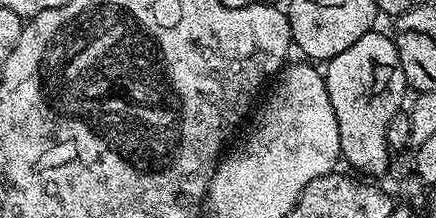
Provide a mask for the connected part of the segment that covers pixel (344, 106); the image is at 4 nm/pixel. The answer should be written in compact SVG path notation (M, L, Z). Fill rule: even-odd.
M379 30L367 32L361 38L357 38L357 42L349 46L349 50L341 50L341 54L326 61L325 79L329 90L329 102L333 102L333 114L337 114L342 159L348 160L356 168L356 173L379 178L375 176L381 175L386 170L387 163L393 159L393 153L387 146L389 122L393 122L393 118L404 107L403 95L408 95L409 92L405 74L401 74L401 58L397 58L394 39L390 35L382 36Z

